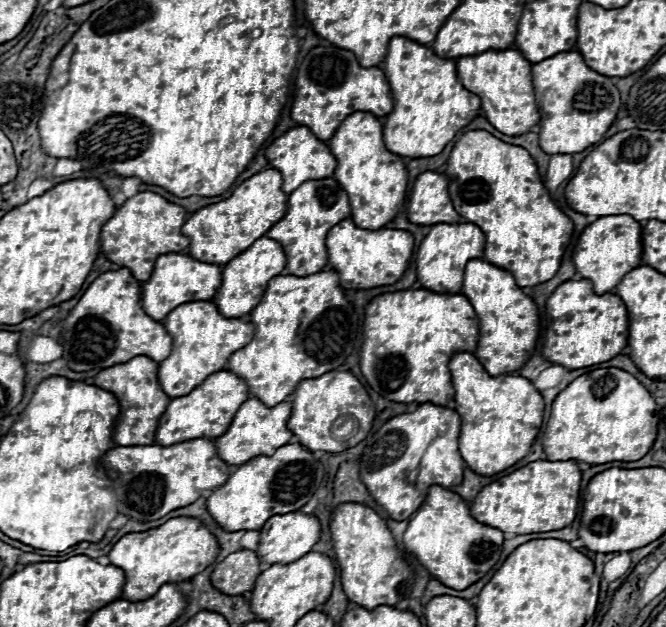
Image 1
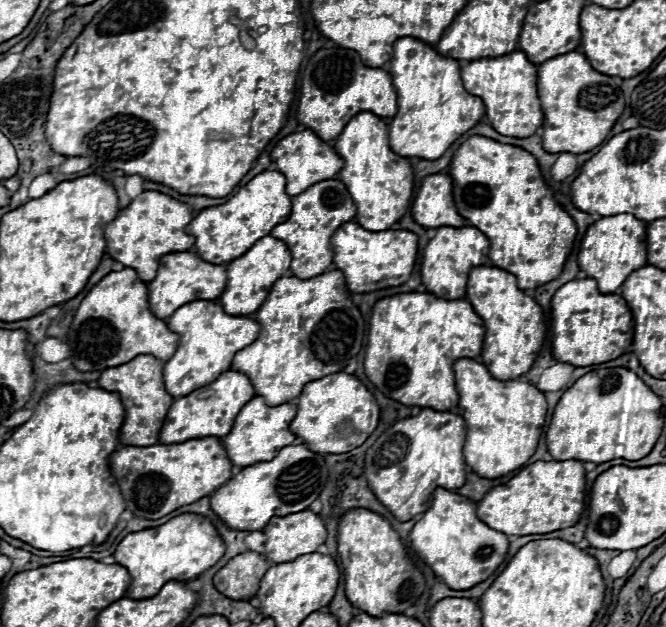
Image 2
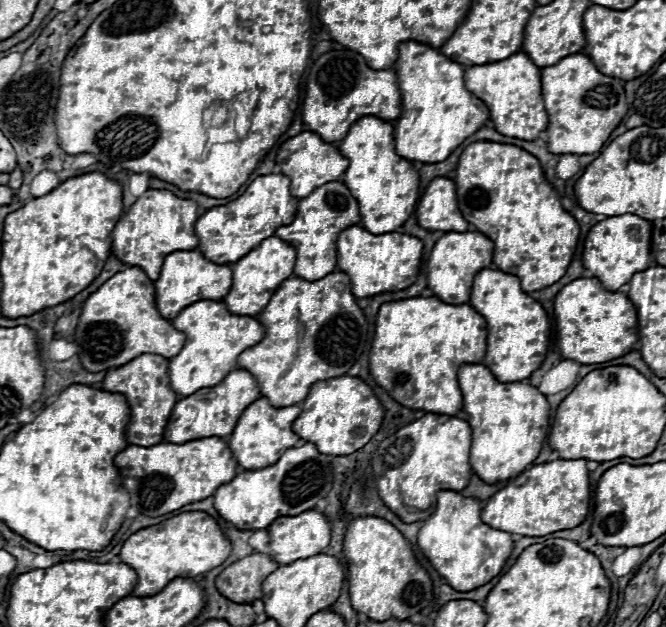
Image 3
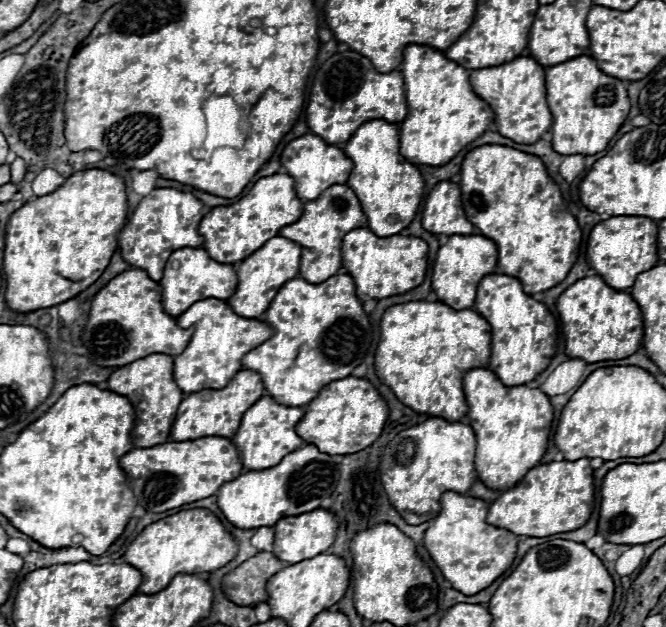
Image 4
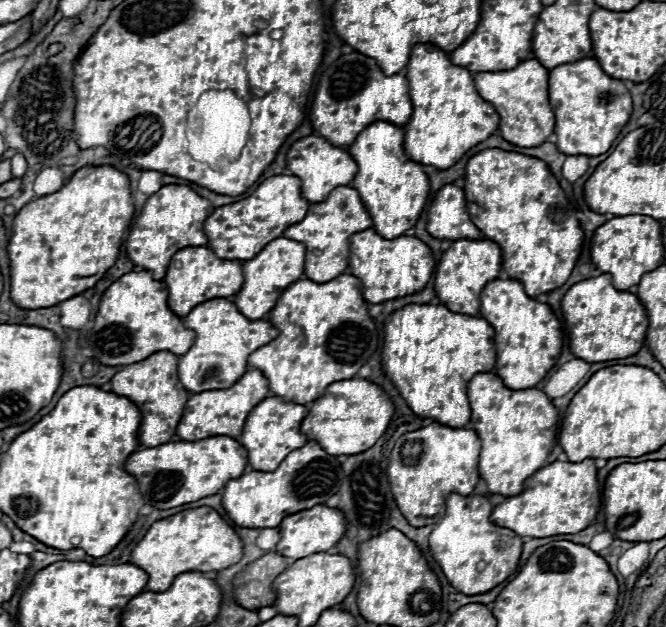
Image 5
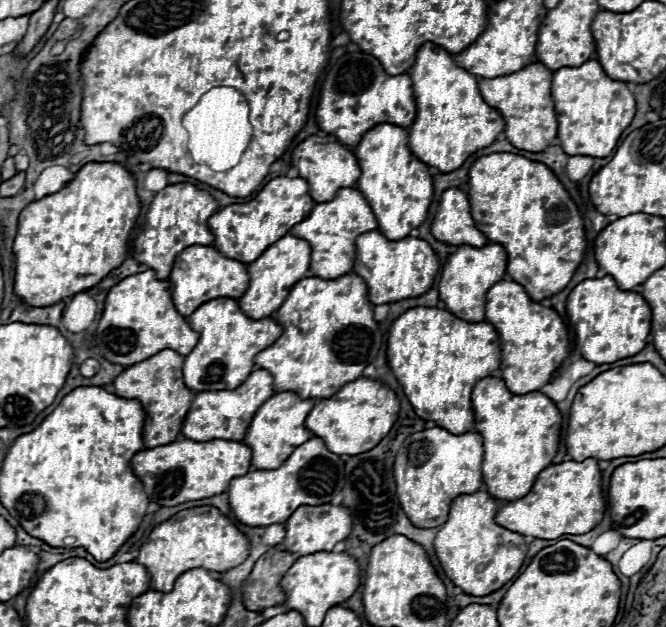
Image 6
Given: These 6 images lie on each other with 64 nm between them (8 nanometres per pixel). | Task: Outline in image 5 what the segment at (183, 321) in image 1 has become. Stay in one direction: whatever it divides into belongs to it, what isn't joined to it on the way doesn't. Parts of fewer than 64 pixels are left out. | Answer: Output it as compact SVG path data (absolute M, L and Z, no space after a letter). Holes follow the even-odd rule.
M212 298L198 304L184 318L184 326L196 332L194 346L184 356L180 356L178 362L180 382L190 392L232 388L248 372L248 356L280 334L280 330L268 320L250 320L242 316L236 304L226 298Z

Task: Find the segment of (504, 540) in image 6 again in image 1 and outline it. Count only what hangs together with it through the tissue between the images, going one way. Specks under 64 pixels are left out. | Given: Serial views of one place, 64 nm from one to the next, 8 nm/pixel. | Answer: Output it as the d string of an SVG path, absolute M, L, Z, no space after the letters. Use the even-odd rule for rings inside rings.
M432 486L424 506L412 516L402 538L404 550L414 554L428 572L454 590L466 590L484 578L498 562L504 546L504 532L480 524L470 516L470 506L458 494Z

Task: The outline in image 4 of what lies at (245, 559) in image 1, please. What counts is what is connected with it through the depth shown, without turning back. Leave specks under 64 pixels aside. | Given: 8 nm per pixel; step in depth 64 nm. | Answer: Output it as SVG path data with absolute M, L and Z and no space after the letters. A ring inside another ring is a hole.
M260 552L258 556L246 560L236 570L222 578L222 588L226 596L238 606L256 606L268 602L266 582L284 568L272 552Z

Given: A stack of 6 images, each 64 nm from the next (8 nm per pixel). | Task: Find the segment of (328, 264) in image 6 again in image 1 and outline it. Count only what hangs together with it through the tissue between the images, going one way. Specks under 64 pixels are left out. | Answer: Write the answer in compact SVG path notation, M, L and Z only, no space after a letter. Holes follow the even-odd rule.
M334 178L304 182L304 186L292 192L288 196L288 214L280 222L276 222L276 226L272 226L272 230L268 230L266 234L268 238L284 246L284 252L288 256L284 274L310 276L310 274L322 272L328 264L326 236L330 228L334 228L338 222L346 218L350 218L348 194L342 190L342 186Z

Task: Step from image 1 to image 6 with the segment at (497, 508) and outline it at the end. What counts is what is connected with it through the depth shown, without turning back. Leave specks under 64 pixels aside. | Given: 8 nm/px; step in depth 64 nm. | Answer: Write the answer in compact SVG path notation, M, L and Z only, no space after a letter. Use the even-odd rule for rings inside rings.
M596 458L584 462L552 464L540 472L530 494L508 502L496 514L496 522L510 532L534 536L540 540L560 538L564 534L586 534L594 530L606 512L606 498L602 494L602 474Z

